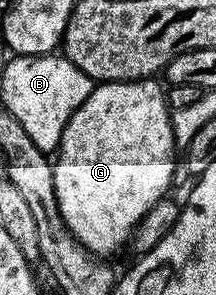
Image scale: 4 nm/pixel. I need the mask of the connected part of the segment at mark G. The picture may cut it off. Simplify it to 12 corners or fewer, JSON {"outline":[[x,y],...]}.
{"outline":[[155,80],[101,82],[54,159],[57,204],[115,254],[166,199],[177,147]]}

